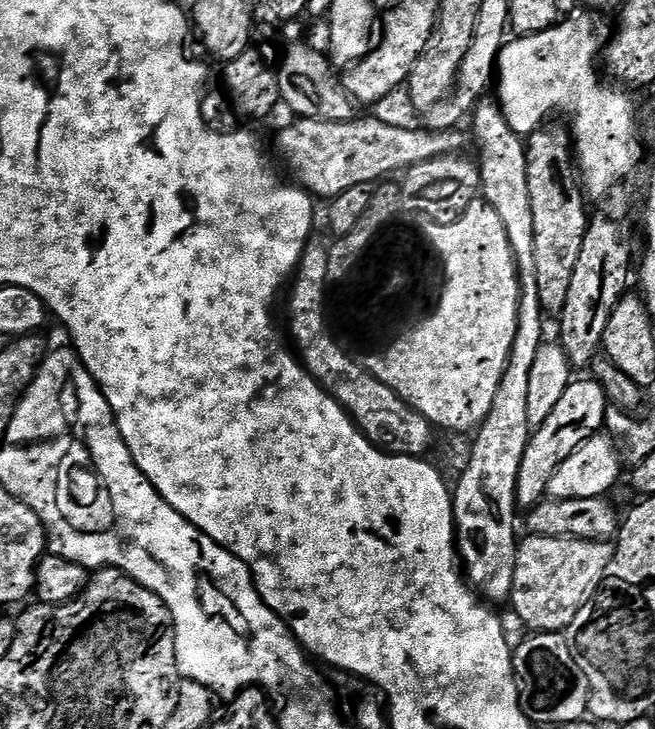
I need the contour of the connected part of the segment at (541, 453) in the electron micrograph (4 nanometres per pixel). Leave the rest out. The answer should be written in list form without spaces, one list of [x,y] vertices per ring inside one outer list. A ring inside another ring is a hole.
[[[595,378],[580,380],[573,379],[570,386],[566,386],[566,394],[562,394],[558,406],[554,407],[550,418],[546,418],[546,422],[542,422],[542,426],[535,429],[529,438],[529,444],[526,446],[524,455],[522,456],[521,469],[518,470],[516,507],[520,510],[532,509],[535,504],[539,504],[541,500],[548,496],[548,487],[550,486],[550,478],[554,478],[555,472],[552,468],[558,470],[558,466],[562,466],[562,462],[569,458],[570,454],[574,454],[574,450],[578,450],[578,446],[582,446],[582,442],[586,442],[591,438],[588,432],[597,435],[601,430],[596,427],[599,424],[605,427],[605,422],[600,416],[606,420],[607,408],[610,405],[606,393],[600,396],[600,389],[596,386],[599,381]]]

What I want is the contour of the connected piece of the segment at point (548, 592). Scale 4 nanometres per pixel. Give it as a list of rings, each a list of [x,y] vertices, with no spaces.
[[[533,536],[528,540],[521,539],[517,550],[517,569],[514,570],[514,584],[510,599],[510,607],[516,611],[516,616],[537,632],[558,632],[564,630],[560,624],[567,628],[574,622],[578,614],[595,596],[610,566],[608,561],[608,548],[600,548],[604,541],[587,540],[584,544],[576,544],[578,538],[573,536]]]

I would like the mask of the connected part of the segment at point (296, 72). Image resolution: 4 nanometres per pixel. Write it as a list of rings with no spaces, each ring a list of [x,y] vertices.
[[[294,44],[282,56],[277,73],[278,76],[284,76],[284,88],[280,91],[281,101],[285,105],[288,103],[289,110],[297,112],[297,117],[334,123],[353,119],[354,101],[338,76],[335,76],[335,67],[325,51],[322,53],[306,44]]]

